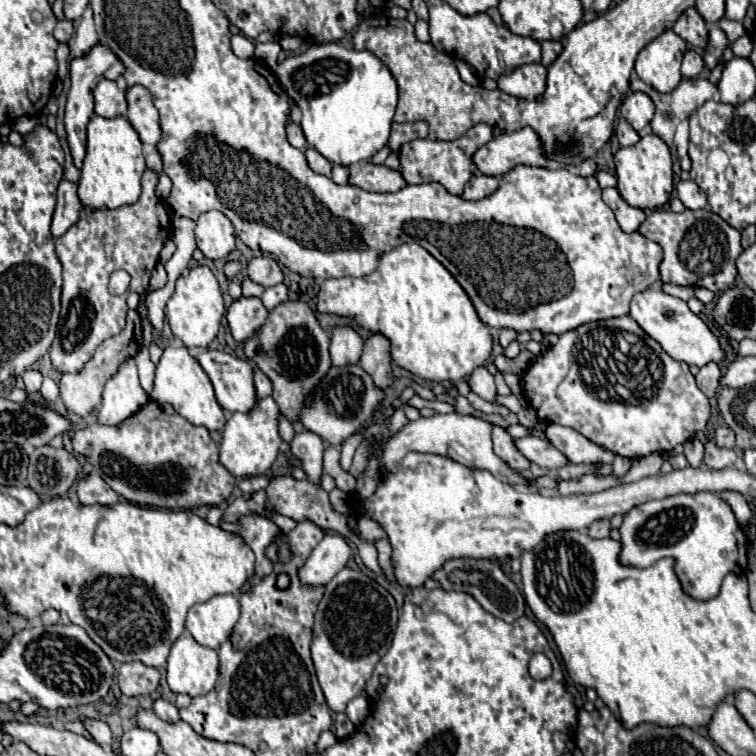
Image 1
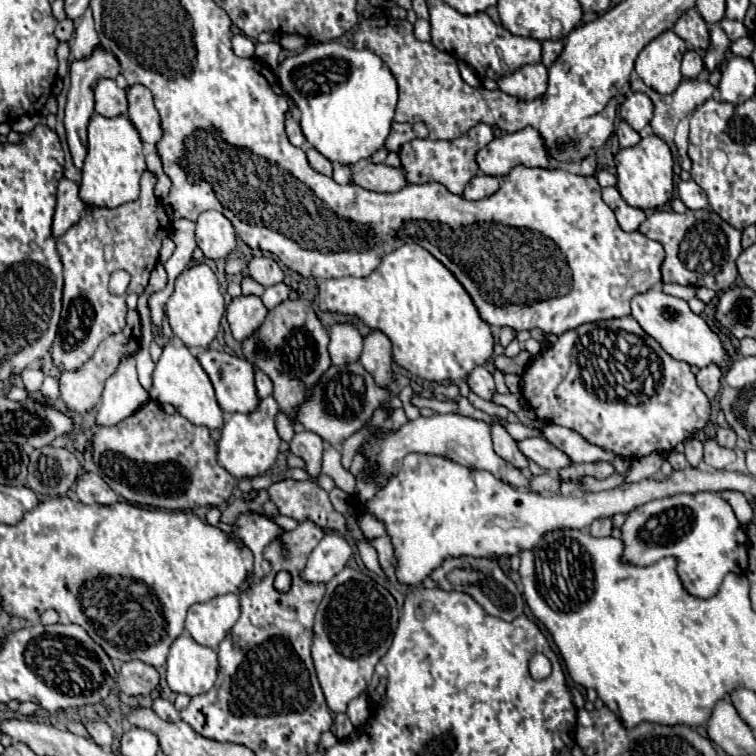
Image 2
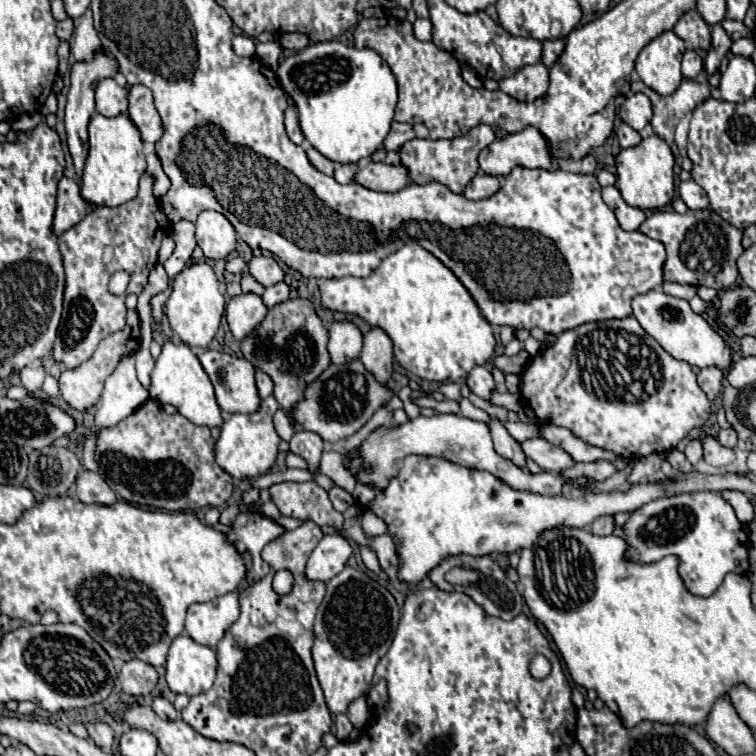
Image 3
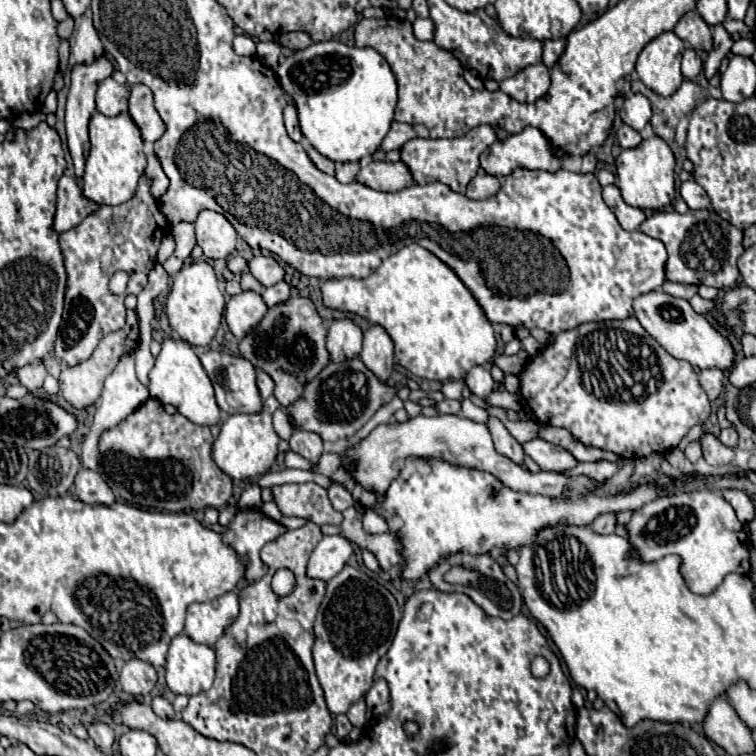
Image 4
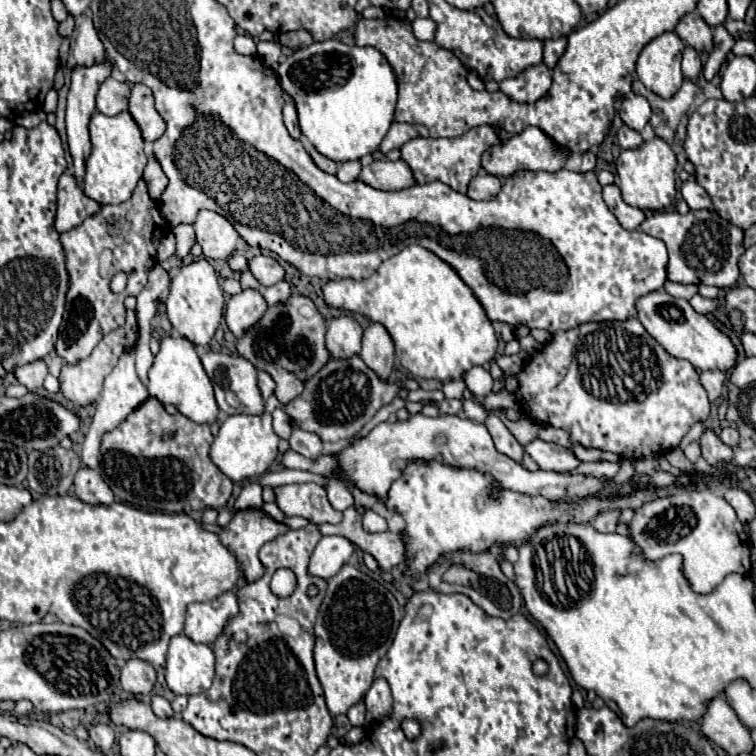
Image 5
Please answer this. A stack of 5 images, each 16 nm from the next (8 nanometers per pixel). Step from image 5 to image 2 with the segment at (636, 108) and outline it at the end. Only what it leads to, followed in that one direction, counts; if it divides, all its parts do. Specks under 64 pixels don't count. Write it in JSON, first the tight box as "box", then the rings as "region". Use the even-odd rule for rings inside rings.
{"box":[620,92,654,130],"region":[[[632,92],[624,98],[622,106],[620,106],[620,116],[634,128],[634,130],[642,130],[646,124],[650,124],[654,114],[654,104],[652,100],[642,94],[642,92]]]}

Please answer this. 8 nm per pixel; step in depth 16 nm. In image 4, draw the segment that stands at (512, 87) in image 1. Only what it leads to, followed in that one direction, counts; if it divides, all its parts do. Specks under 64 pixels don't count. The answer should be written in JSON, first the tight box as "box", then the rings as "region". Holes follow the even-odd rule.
{"box":[500,64,550,102],"region":[[[544,64],[522,68],[516,76],[504,78],[500,90],[518,102],[534,102],[546,94],[550,84],[550,70]]]}

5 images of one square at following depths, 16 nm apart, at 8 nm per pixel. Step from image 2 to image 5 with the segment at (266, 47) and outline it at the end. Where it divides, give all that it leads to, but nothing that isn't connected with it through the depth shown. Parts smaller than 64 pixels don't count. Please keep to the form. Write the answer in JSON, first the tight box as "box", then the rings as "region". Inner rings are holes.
{"box":[258,42,282,70],"region":[[[258,42],[258,58],[264,60],[264,64],[268,64],[272,70],[278,68],[280,54],[282,54],[280,44],[276,44],[276,42]]]}

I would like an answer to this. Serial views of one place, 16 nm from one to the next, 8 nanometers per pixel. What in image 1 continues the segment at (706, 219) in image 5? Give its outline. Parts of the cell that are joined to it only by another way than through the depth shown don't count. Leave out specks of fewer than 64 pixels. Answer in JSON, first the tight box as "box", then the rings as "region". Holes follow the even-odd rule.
{"box":[638,206,742,294],"region":[[[708,206],[700,208],[700,210],[684,210],[682,214],[676,214],[672,210],[664,210],[664,208],[654,210],[642,222],[638,232],[642,236],[646,236],[648,240],[662,246],[662,252],[664,252],[662,262],[660,262],[660,280],[662,282],[680,284],[680,286],[702,286],[716,294],[728,290],[734,284],[734,280],[736,280],[736,264],[734,262],[742,252],[740,232],[736,228],[732,228],[730,224],[726,224],[720,216],[716,216]]]}

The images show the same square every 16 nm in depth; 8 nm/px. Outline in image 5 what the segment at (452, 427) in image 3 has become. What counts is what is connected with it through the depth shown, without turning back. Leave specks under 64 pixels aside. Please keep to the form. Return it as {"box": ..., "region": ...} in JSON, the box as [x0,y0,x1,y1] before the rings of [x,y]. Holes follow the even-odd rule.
{"box":[338,414,608,500],"region":[[[424,414],[410,416],[404,422],[384,422],[378,424],[366,438],[354,442],[352,446],[338,452],[340,470],[346,474],[346,478],[362,488],[368,494],[376,494],[382,500],[386,500],[386,492],[390,484],[400,476],[406,460],[444,460],[450,466],[458,468],[472,468],[480,472],[492,474],[500,488],[508,488],[522,494],[532,496],[546,496],[550,500],[572,500],[572,498],[584,498],[588,494],[604,492],[608,478],[598,480],[584,474],[560,474],[560,472],[530,472],[524,466],[516,464],[508,456],[496,452],[492,436],[484,424],[472,422],[468,418],[442,414],[436,418],[428,418]]]}

